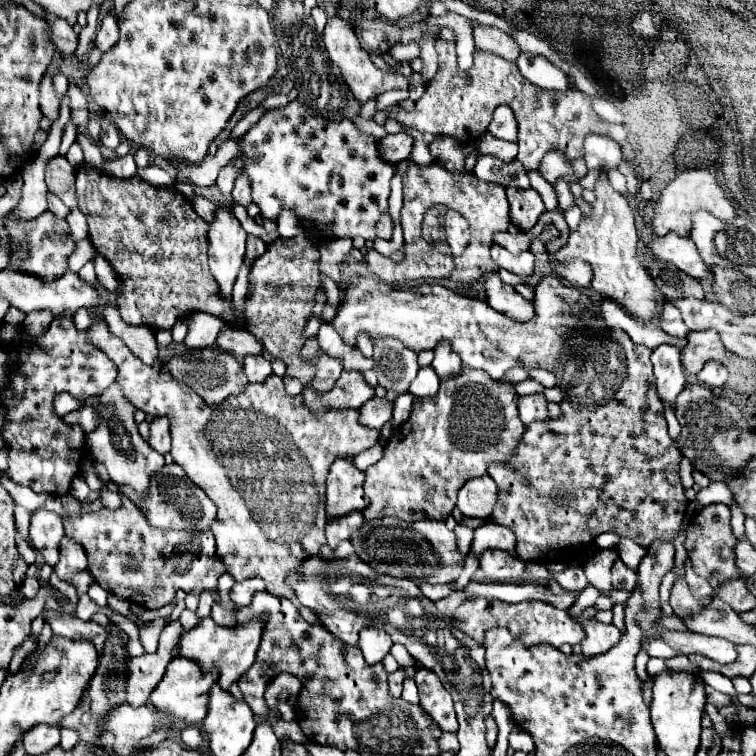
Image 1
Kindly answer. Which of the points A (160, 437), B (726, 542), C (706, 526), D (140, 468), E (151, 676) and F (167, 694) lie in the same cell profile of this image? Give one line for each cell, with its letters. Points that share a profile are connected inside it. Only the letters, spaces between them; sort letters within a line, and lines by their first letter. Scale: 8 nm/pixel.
A
B C
D
E
F

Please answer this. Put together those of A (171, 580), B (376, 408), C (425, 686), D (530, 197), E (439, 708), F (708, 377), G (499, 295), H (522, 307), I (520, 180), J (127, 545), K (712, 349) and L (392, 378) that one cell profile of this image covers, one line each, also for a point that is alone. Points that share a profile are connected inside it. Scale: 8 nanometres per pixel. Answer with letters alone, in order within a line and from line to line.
A J
B
C E
D
F
G H
I
K
L

